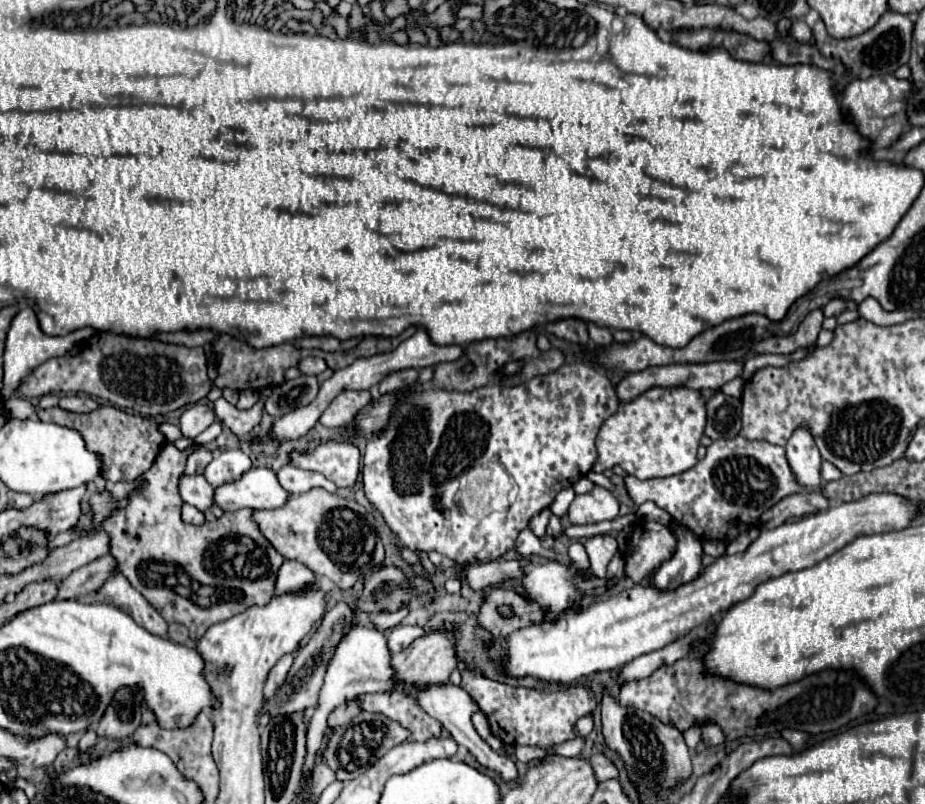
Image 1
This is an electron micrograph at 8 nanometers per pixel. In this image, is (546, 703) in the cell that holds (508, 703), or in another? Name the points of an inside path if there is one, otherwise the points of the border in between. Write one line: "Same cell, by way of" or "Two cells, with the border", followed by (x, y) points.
Same cell, by way of (524, 706)

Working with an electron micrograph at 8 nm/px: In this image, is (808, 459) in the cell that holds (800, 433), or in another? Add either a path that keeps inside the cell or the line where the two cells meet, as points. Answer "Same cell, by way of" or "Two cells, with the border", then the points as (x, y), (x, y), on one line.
Same cell, by way of (801, 447)

